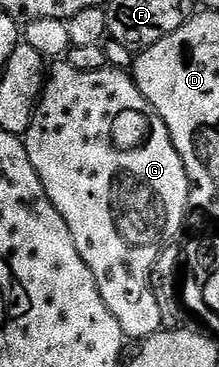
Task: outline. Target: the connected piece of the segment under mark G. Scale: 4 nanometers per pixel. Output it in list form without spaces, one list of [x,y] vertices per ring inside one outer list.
[[[59,60],[50,67],[46,75],[46,85],[35,107],[35,114],[32,116],[32,123],[23,138],[23,147],[29,152],[29,160],[57,212],[65,220],[69,232],[73,236],[73,244],[77,244],[77,252],[81,252],[81,260],[89,264],[89,272],[93,272],[93,280],[97,280],[97,288],[101,292],[101,300],[105,300],[105,308],[117,316],[117,324],[121,324],[124,335],[128,339],[139,338],[146,340],[153,335],[160,333],[163,325],[161,310],[158,307],[154,292],[151,291],[151,270],[157,264],[159,254],[164,247],[172,240],[178,239],[179,229],[184,229],[187,221],[187,201],[191,191],[191,182],[185,172],[185,164],[169,136],[169,128],[165,128],[165,120],[149,104],[147,97],[137,88],[134,77],[130,73],[119,68],[108,68],[97,72],[81,72],[70,66],[66,60]]]

